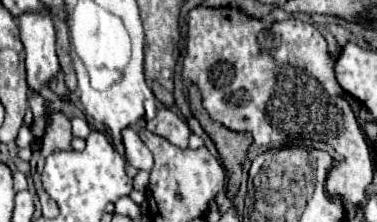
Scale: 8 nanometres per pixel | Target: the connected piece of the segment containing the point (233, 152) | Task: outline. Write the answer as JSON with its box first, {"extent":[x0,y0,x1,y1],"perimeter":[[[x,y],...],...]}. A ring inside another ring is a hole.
{"extent":[188,85,252,199],"perimeter":[[[192,85],[188,89],[188,103],[190,103],[192,115],[200,121],[202,129],[210,135],[210,139],[214,141],[214,145],[220,153],[220,159],[228,171],[228,197],[234,199],[234,195],[238,193],[238,187],[240,187],[242,163],[246,161],[248,147],[252,145],[250,133],[236,133],[236,131],[222,127],[220,123],[214,123],[210,119],[210,115],[206,113],[206,109],[202,107],[200,91],[196,85]]]}

